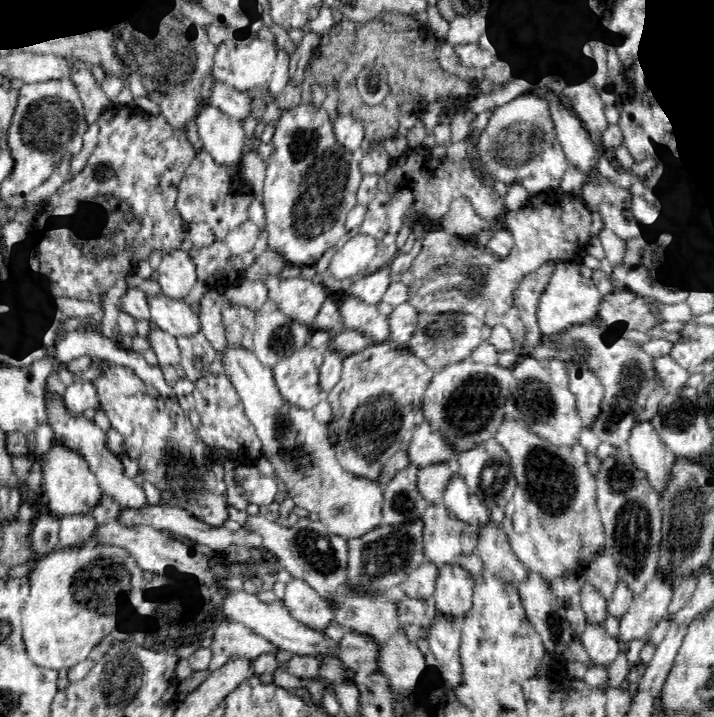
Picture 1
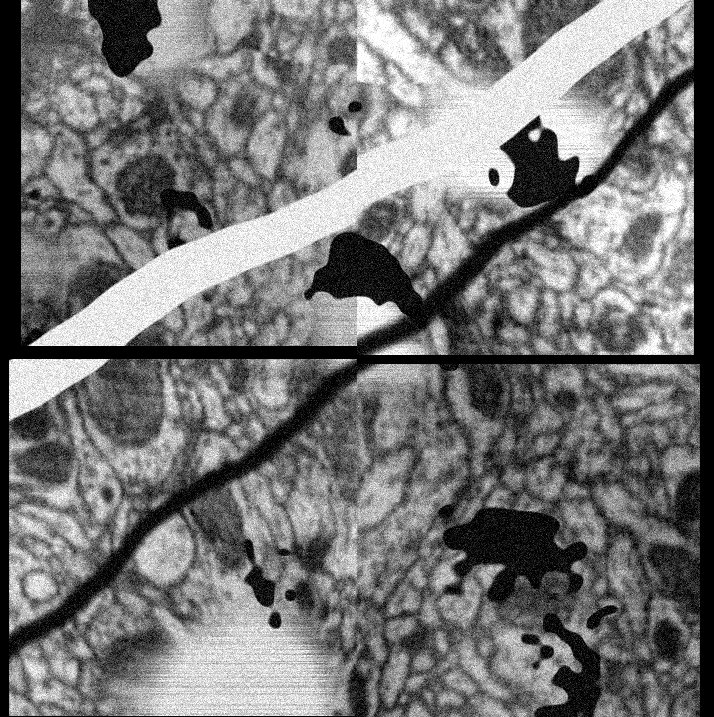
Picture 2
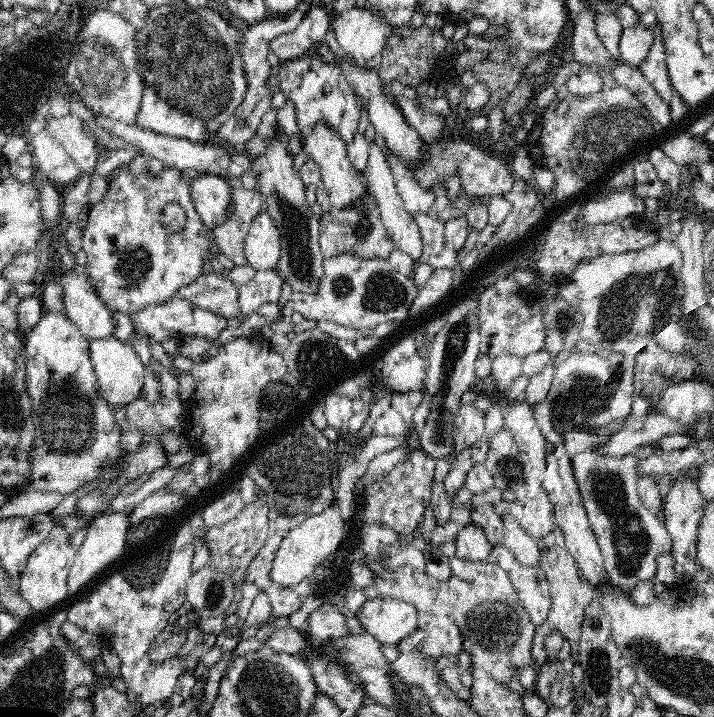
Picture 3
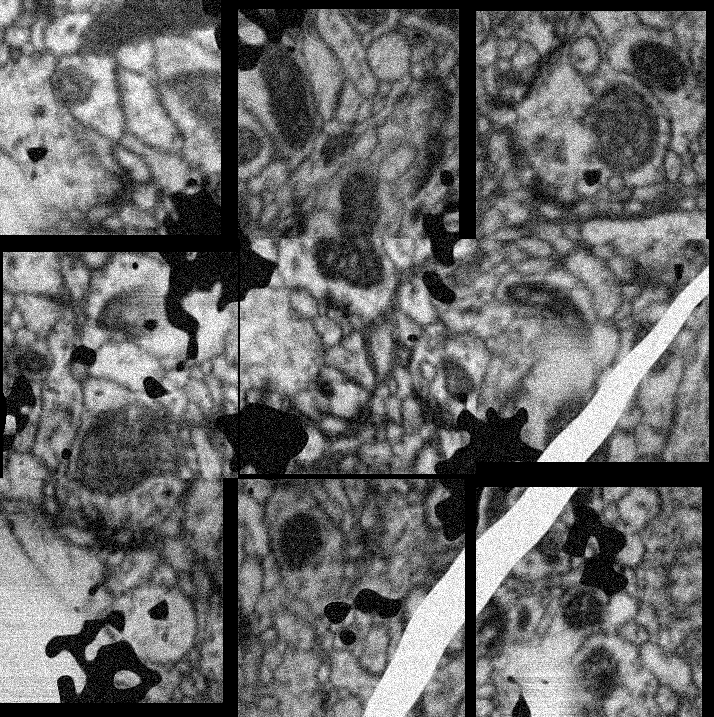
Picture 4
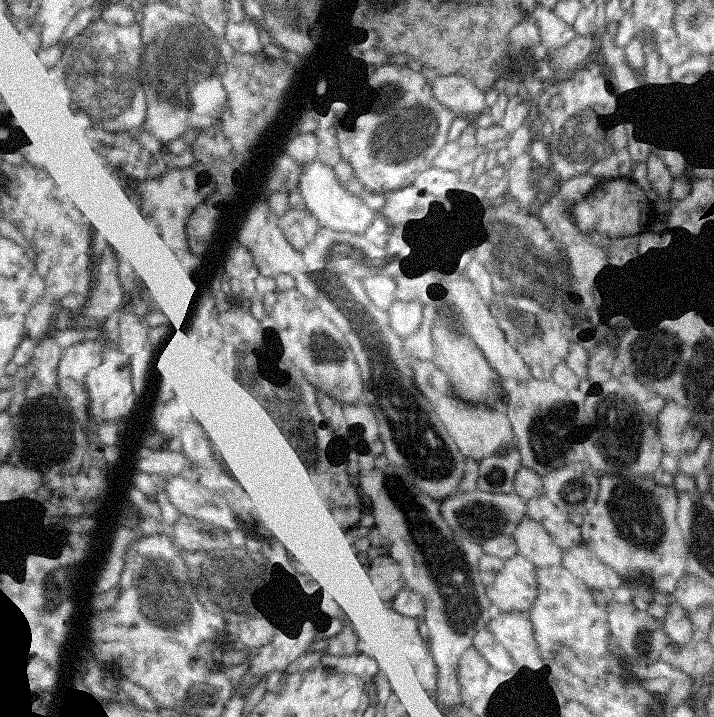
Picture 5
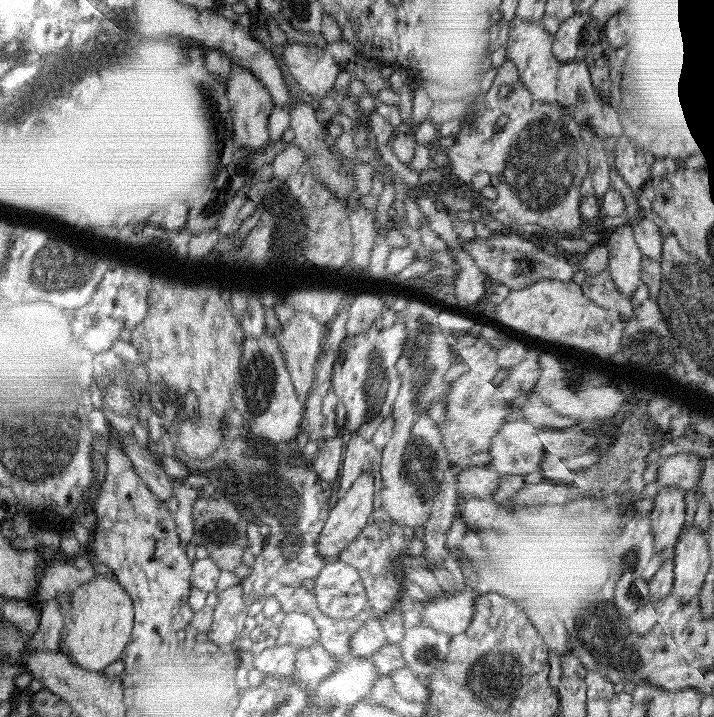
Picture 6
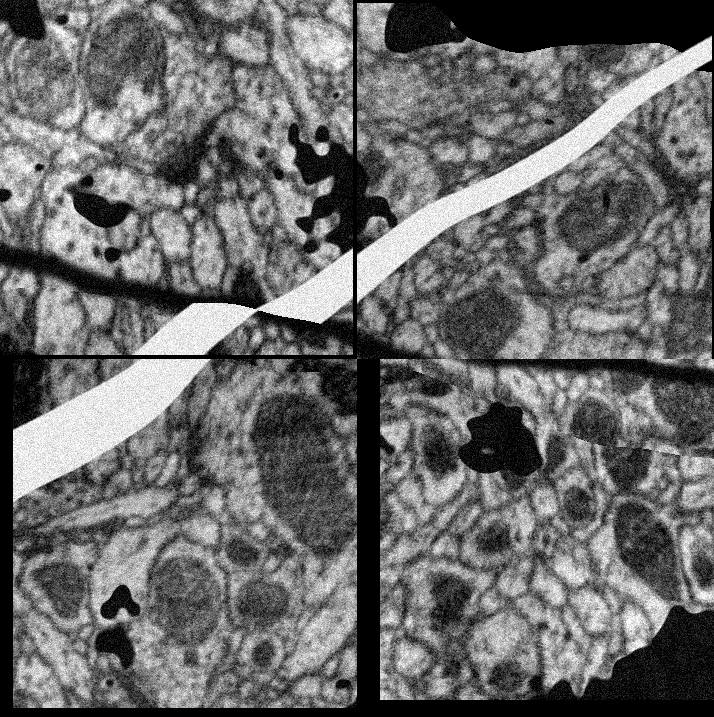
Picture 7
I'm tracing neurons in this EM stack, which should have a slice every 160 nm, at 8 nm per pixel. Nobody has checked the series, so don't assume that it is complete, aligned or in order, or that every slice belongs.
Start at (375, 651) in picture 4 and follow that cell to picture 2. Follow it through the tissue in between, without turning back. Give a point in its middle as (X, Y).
(373, 624)

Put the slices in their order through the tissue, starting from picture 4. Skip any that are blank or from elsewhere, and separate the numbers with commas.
4, 6, 2, 3, 7, 5, 1

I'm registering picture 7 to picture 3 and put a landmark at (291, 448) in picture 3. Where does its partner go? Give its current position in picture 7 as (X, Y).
(332, 501)

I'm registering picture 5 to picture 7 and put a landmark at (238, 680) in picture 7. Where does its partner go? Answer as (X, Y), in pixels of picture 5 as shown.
(235, 661)

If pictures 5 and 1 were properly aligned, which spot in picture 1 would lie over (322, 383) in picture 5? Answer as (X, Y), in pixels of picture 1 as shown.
(236, 461)

